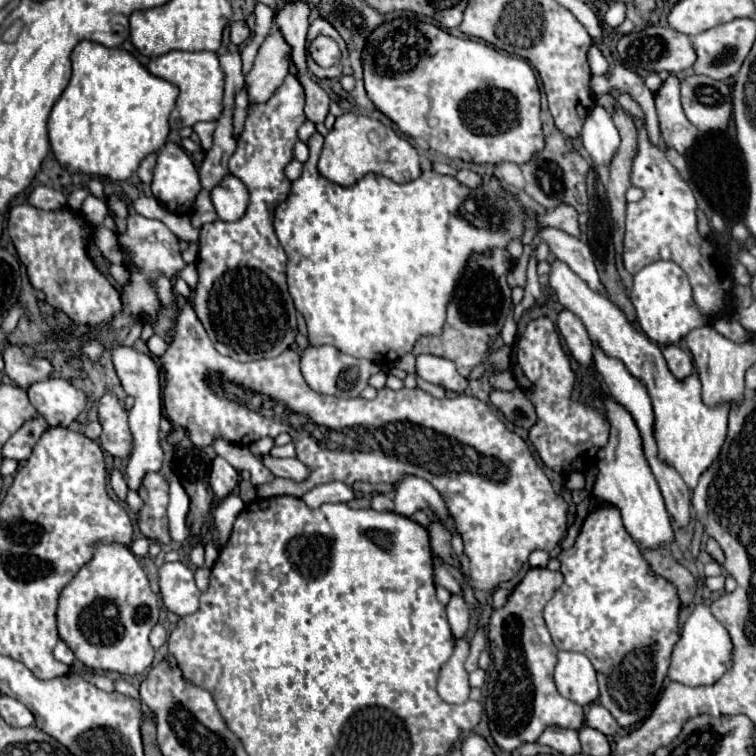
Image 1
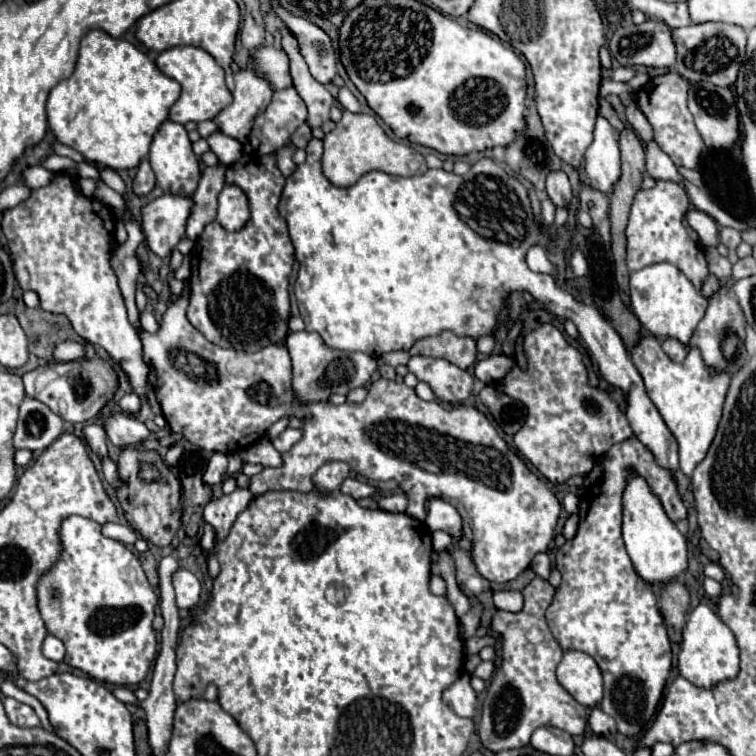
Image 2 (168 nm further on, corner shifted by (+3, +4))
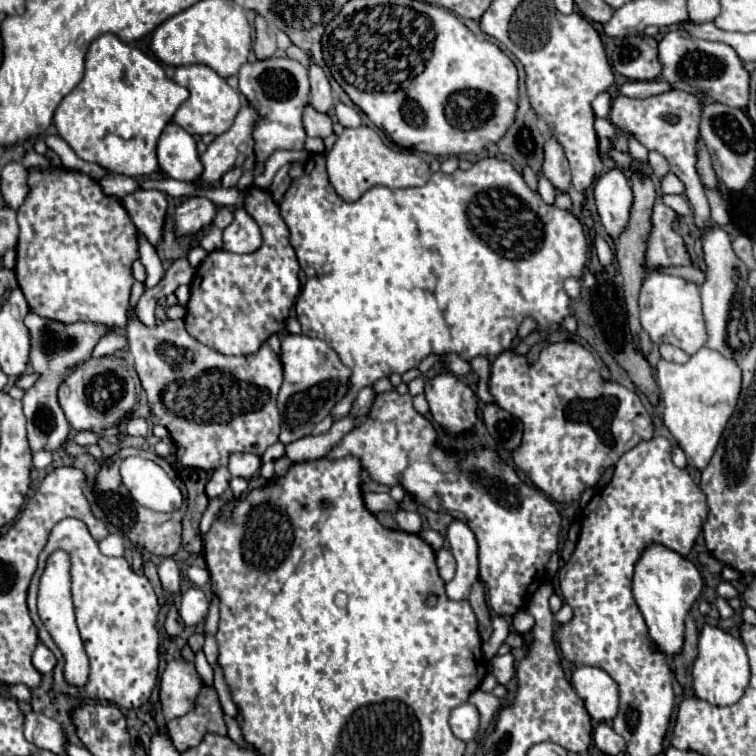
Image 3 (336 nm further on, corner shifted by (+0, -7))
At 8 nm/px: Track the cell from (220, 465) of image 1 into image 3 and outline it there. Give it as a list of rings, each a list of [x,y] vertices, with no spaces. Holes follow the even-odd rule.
[[[227,467],[215,469],[213,477],[209,479],[209,483],[207,483],[207,487],[205,487],[207,495],[209,495],[211,499],[213,499],[213,497],[221,497],[221,495],[229,489],[229,481],[231,481],[231,473],[229,473]]]

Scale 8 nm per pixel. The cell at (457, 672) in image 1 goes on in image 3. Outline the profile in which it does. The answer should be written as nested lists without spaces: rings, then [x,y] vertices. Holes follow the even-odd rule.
[[[463,703],[463,705],[455,707],[451,711],[449,725],[451,725],[451,731],[459,739],[471,741],[479,731],[479,711],[477,711],[477,707],[471,705],[471,703]]]

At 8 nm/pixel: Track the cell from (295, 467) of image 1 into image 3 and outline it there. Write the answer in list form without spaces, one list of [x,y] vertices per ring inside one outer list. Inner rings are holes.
[[[237,453],[237,455],[231,455],[227,467],[233,477],[251,479],[261,467],[261,457],[253,455],[253,453]]]

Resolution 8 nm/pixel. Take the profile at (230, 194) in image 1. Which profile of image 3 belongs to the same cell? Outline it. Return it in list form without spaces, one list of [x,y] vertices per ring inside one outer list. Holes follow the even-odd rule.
[[[237,207],[233,211],[233,223],[223,229],[223,249],[229,253],[253,253],[259,247],[259,225],[243,207]]]

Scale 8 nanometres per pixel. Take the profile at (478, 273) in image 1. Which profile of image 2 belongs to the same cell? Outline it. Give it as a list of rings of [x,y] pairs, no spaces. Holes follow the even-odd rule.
[[[442,332],[440,336],[422,338],[410,348],[410,356],[432,356],[444,358],[456,364],[458,368],[466,370],[476,362],[476,340],[460,338],[452,332]]]

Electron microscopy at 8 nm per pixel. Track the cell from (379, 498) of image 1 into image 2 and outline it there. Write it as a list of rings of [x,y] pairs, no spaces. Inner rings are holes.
[[[390,494],[390,496],[380,498],[378,504],[380,504],[380,508],[386,510],[386,512],[406,512],[408,498],[406,498],[406,494]]]

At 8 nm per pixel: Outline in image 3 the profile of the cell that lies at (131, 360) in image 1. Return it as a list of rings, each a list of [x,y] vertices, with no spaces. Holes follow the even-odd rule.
[[[29,171],[29,187],[31,193],[25,199],[25,203],[17,209],[17,221],[19,221],[19,241],[17,241],[17,263],[15,263],[15,275],[19,281],[19,287],[29,303],[29,309],[35,315],[41,315],[45,319],[53,319],[59,323],[95,323],[95,325],[105,325],[111,327],[115,333],[123,333],[125,331],[125,323],[127,323],[127,305],[129,305],[129,291],[133,285],[133,273],[131,273],[131,263],[137,259],[137,241],[135,241],[135,233],[137,227],[133,225],[133,221],[129,219],[127,211],[121,207],[119,199],[107,197],[101,193],[101,189],[97,187],[97,183],[93,183],[93,179],[89,179],[87,175],[81,175],[79,171]]]

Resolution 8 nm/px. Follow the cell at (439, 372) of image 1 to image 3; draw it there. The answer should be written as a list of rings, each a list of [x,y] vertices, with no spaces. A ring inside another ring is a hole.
[[[439,373],[425,383],[433,419],[449,433],[463,433],[477,419],[477,395],[453,373]]]

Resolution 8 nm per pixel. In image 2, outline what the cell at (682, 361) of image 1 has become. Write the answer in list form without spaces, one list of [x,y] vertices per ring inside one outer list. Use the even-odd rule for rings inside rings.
[[[664,338],[664,340],[662,340],[662,350],[664,350],[674,362],[682,362],[682,360],[686,358],[686,354],[688,354],[688,348],[686,348],[684,344],[680,344],[678,340],[674,340],[674,338]]]

